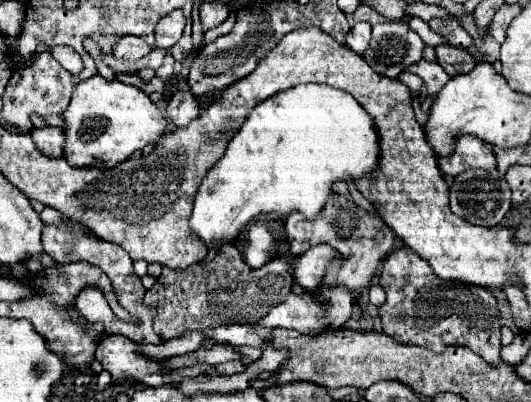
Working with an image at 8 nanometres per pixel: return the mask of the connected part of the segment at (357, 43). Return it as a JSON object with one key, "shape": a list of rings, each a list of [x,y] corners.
{"shape":[[[358,22],[352,26],[352,30],[346,34],[346,46],[350,46],[354,52],[364,54],[372,40],[372,24],[370,22]]]}

